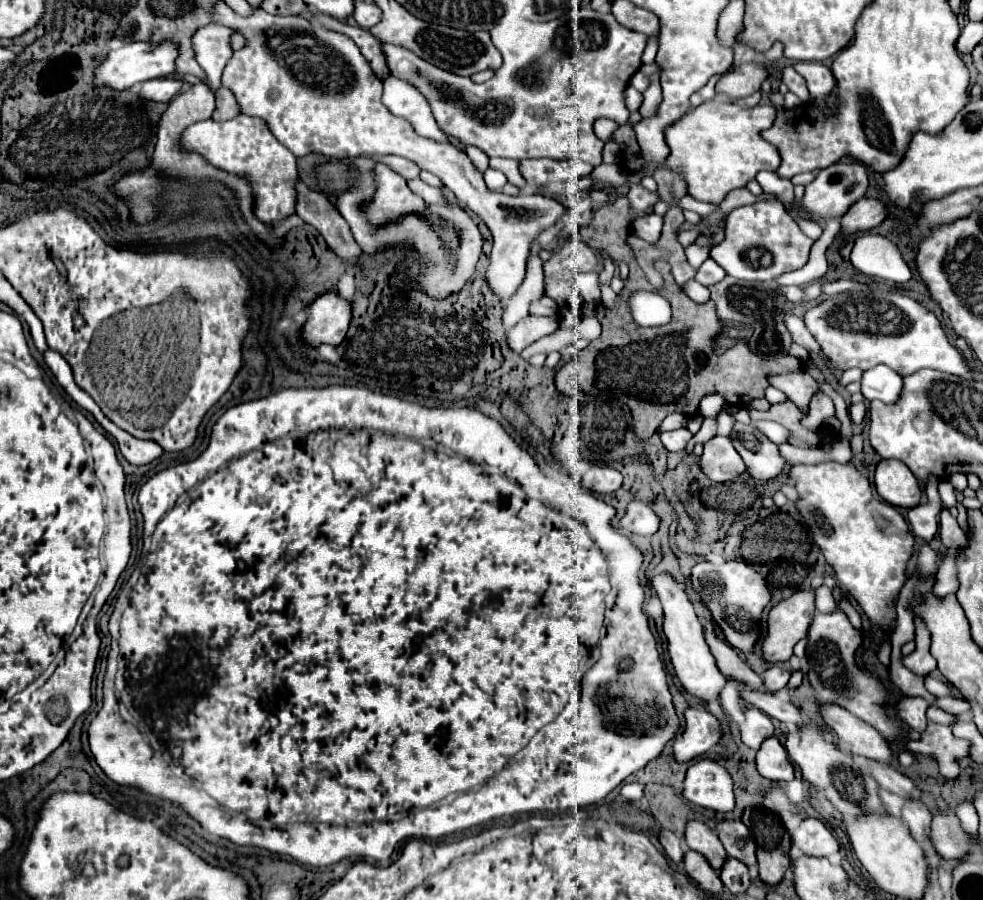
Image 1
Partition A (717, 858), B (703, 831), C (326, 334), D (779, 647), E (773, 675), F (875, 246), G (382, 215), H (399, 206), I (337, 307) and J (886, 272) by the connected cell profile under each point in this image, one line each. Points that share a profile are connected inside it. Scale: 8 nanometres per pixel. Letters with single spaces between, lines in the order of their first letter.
A B
C I
D
E
F J
G H

